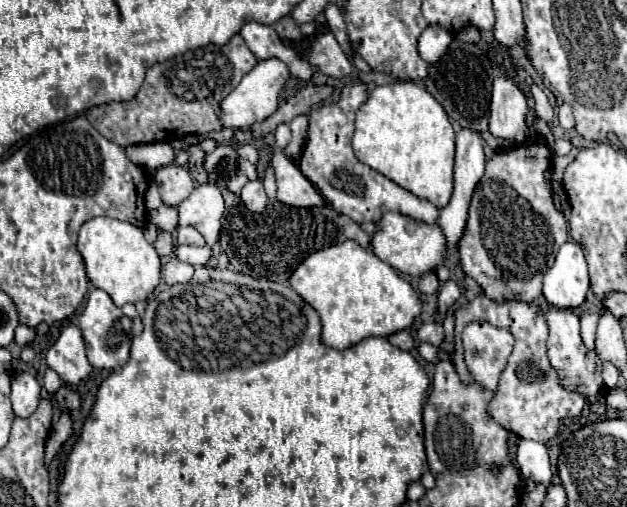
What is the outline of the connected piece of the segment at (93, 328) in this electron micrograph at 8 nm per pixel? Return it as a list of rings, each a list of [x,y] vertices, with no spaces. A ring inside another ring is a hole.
[[[92,290],[86,300],[86,356],[94,368],[106,368],[106,370],[116,370],[122,368],[128,360],[130,344],[134,334],[138,336],[142,330],[142,322],[138,312],[130,320],[130,326],[120,326],[120,318],[124,316],[124,308],[114,306],[110,296],[102,290]],[[128,330],[128,332],[126,332]]]

